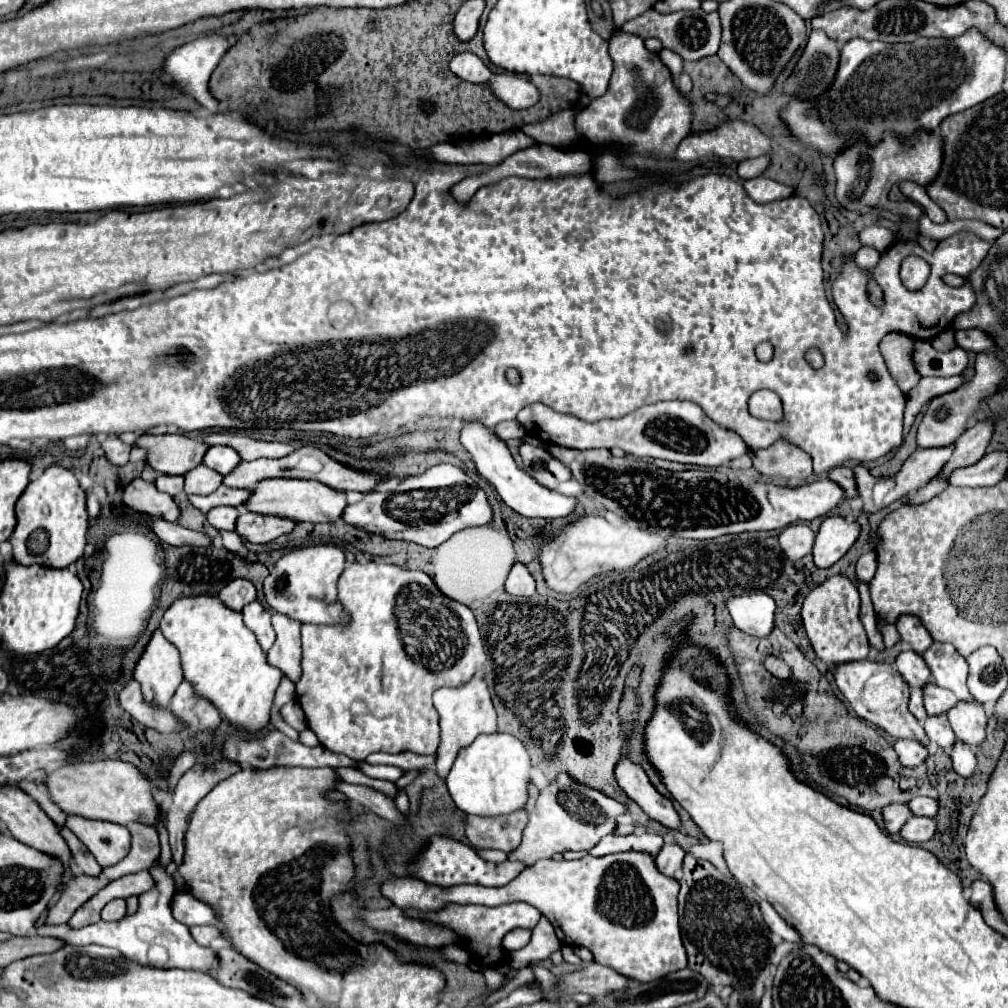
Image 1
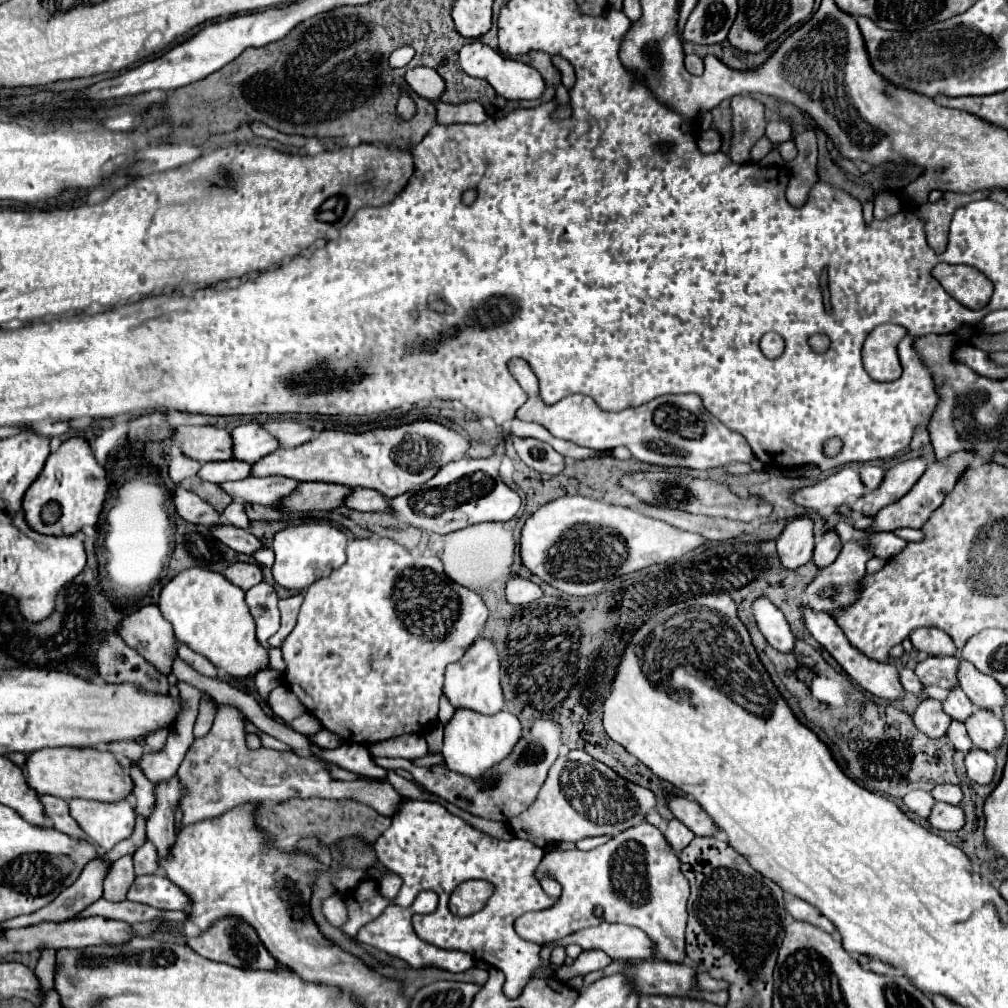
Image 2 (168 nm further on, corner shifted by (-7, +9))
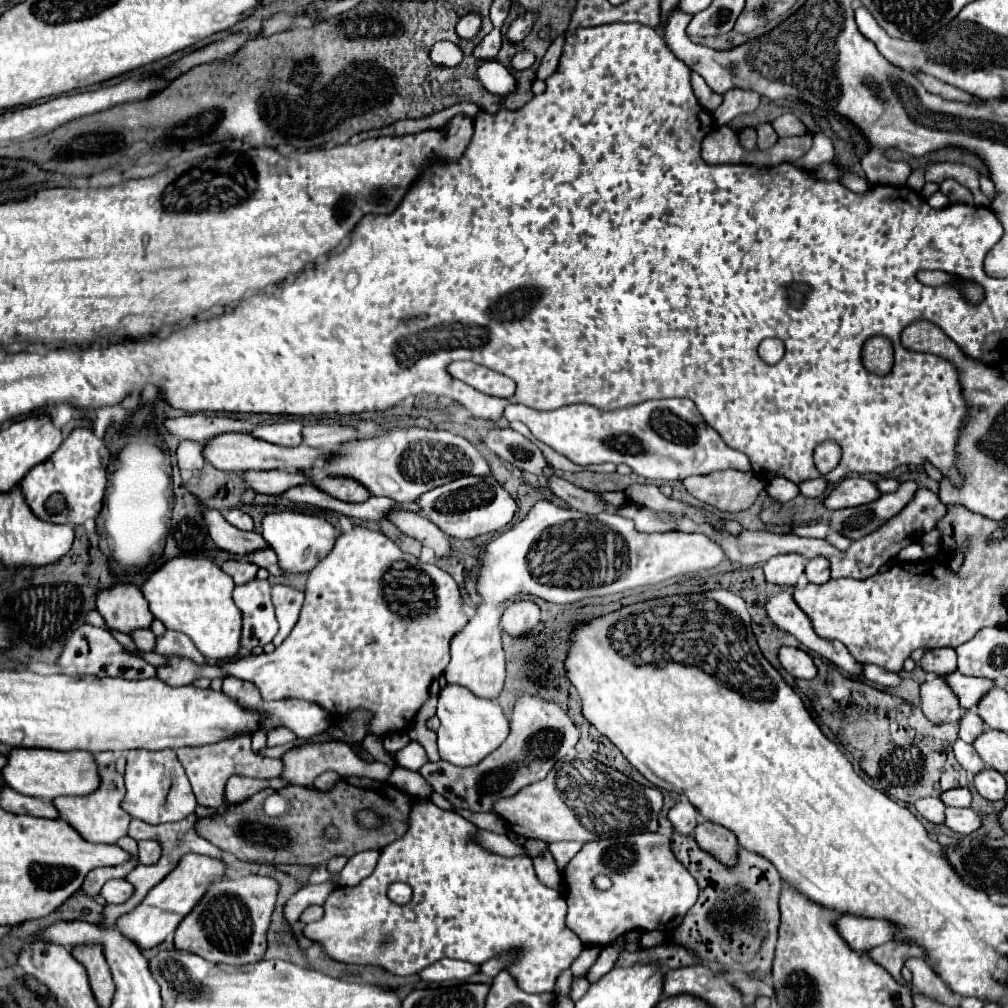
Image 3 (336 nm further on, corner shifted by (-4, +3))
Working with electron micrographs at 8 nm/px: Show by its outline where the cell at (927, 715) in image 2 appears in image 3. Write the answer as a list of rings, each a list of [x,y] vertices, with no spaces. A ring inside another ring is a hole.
[[[935,677],[921,685],[921,711],[931,723],[949,723],[959,721],[963,715],[959,699],[951,693],[951,687],[943,681],[943,677]]]

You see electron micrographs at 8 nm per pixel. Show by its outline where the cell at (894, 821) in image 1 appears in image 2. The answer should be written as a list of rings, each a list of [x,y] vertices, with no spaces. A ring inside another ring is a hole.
[[[912,791],[908,795],[904,795],[904,805],[914,813],[918,815],[920,819],[926,819],[930,815],[930,809],[934,805],[934,799],[930,793],[926,791]]]

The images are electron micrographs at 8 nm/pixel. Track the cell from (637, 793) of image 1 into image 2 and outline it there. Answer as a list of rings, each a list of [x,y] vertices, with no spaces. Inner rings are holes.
[[[666,793],[668,799],[668,807],[672,811],[672,815],[682,821],[694,835],[712,835],[714,833],[714,823],[710,821],[710,817],[702,811],[702,807],[686,797],[680,797],[676,793]]]

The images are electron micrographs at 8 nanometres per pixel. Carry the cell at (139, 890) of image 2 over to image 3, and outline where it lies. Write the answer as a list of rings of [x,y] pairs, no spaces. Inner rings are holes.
[[[111,879],[101,889],[101,895],[105,897],[107,903],[123,903],[131,897],[131,893],[133,893],[133,885],[125,879]]]

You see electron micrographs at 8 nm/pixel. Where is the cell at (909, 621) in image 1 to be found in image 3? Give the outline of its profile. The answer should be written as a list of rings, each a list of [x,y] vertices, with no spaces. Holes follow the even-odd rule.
[[[951,647],[945,649],[929,649],[923,659],[921,659],[921,667],[927,673],[935,673],[935,675],[947,675],[951,671],[957,669],[957,653]]]

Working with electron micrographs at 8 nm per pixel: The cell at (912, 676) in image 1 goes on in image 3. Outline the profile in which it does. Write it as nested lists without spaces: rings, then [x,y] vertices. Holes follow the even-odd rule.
[[[959,671],[949,673],[943,679],[949,683],[953,693],[959,697],[963,709],[973,709],[981,701],[983,693],[987,693],[989,687],[995,685],[993,681],[983,681],[979,677],[967,677],[967,675],[961,675]]]

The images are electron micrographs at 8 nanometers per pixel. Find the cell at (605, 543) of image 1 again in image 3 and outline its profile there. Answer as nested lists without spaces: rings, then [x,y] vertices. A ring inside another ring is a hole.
[[[539,501],[531,507],[527,517],[517,525],[503,531],[499,537],[491,539],[481,555],[477,565],[477,593],[481,601],[477,603],[475,615],[469,619],[465,629],[461,629],[451,639],[451,661],[445,669],[447,683],[465,685],[475,695],[485,699],[497,699],[503,681],[505,681],[505,655],[501,647],[501,615],[503,609],[517,599],[517,595],[527,593],[551,603],[573,603],[585,597],[603,597],[621,593],[627,589],[643,587],[643,585],[657,585],[677,575],[689,575],[705,569],[717,567],[725,559],[723,549],[717,541],[701,533],[639,533],[633,527],[633,521],[599,513],[599,515],[585,515],[575,509],[563,509],[549,501]]]

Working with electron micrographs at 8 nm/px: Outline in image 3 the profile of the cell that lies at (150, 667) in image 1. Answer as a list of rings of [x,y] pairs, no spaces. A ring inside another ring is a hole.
[[[117,583],[111,585],[111,589],[99,589],[97,611],[111,629],[127,635],[133,629],[149,627],[153,621],[143,593],[131,583]]]

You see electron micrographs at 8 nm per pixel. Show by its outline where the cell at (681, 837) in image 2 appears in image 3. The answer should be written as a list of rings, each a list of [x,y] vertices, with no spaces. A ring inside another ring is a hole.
[[[681,799],[679,803],[675,803],[669,811],[669,821],[673,823],[673,829],[683,833],[683,835],[691,835],[695,825],[699,823],[699,811],[687,801],[687,799]]]

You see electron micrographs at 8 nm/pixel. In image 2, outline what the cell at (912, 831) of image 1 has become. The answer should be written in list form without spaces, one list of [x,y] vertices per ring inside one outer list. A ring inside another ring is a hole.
[[[934,803],[934,811],[930,811],[928,823],[938,831],[958,831],[964,825],[964,811],[956,805]]]

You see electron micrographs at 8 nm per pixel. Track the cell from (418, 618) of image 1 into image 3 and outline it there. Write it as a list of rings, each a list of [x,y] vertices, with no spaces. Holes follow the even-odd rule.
[[[355,525],[353,531],[349,533],[341,533],[335,539],[333,549],[329,551],[327,557],[323,557],[323,561],[319,561],[319,565],[309,573],[309,581],[307,581],[307,589],[305,589],[305,603],[301,609],[301,617],[297,621],[297,625],[293,627],[293,631],[289,633],[289,637],[275,647],[273,653],[261,653],[261,655],[247,655],[247,657],[237,657],[231,661],[221,663],[219,667],[227,673],[227,675],[235,675],[239,679],[245,681],[253,681],[263,699],[265,701],[275,701],[275,699],[289,699],[289,697],[297,697],[297,699],[307,699],[313,703],[323,705],[333,717],[341,717],[347,715],[353,709],[367,709],[373,713],[371,719],[371,733],[373,735],[387,735],[387,733],[407,733],[407,729],[413,725],[413,719],[419,711],[419,707],[427,701],[429,697],[429,685],[435,677],[439,677],[447,663],[449,663],[449,641],[451,637],[461,631],[467,625],[467,615],[461,611],[461,593],[459,593],[459,585],[455,583],[455,579],[441,571],[437,565],[429,565],[429,563],[421,563],[417,557],[401,551],[389,537],[385,537],[379,531],[371,531],[367,527]]]

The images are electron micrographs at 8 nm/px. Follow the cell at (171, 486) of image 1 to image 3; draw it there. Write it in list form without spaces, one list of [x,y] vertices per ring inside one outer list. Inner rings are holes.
[[[183,439],[181,445],[179,445],[179,449],[177,449],[179,469],[201,469],[201,467],[205,465],[203,445],[205,445],[205,443]]]

